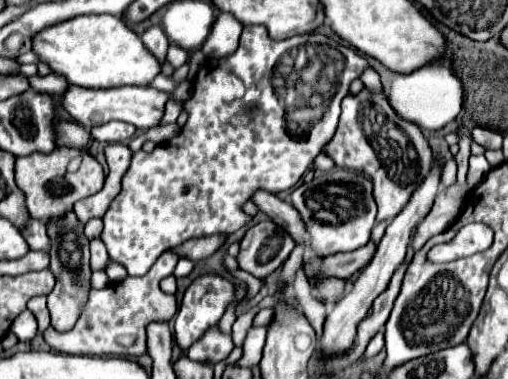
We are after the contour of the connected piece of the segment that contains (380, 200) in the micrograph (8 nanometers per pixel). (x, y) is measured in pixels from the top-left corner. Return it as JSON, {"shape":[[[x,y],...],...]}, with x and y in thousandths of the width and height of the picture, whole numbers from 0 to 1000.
{"shape":[[[724,235],[709,251],[685,251],[673,266],[673,303],[661,356],[638,398],[661,425],[665,441],[709,446],[728,462],[744,541],[744,588],[772,583],[799,546],[799,530],[807,530],[815,499],[823,499],[823,488],[839,472],[839,456],[850,446],[850,398],[827,340],[803,319],[791,319],[764,277],[756,245],[732,251]]]}

